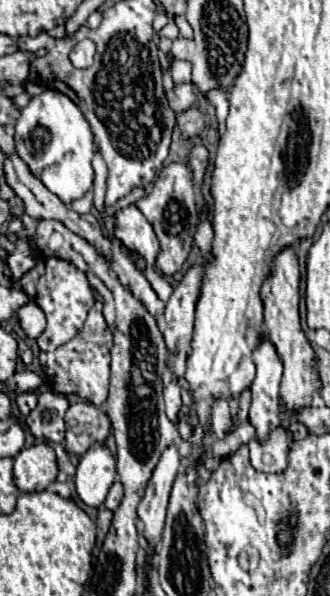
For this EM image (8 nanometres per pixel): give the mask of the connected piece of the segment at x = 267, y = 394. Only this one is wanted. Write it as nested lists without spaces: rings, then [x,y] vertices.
[[[266,338],[254,350],[256,378],[252,382],[252,406],[250,406],[250,424],[256,430],[256,440],[266,442],[270,430],[280,426],[280,408],[278,408],[278,388],[282,378],[282,362]]]

